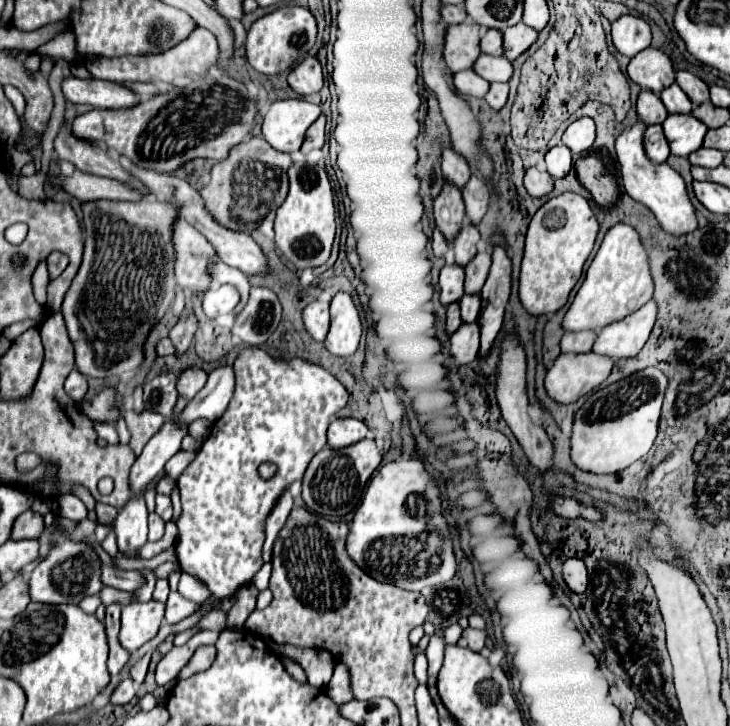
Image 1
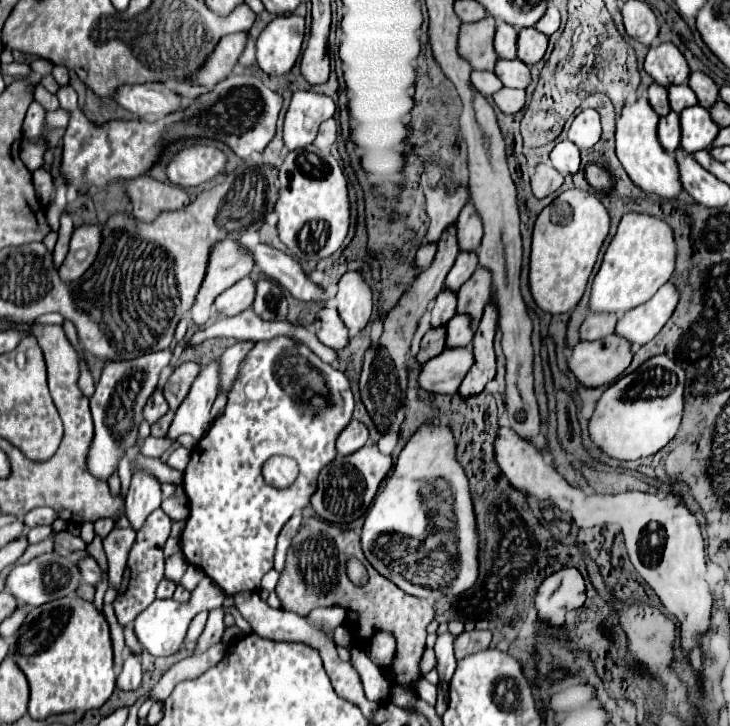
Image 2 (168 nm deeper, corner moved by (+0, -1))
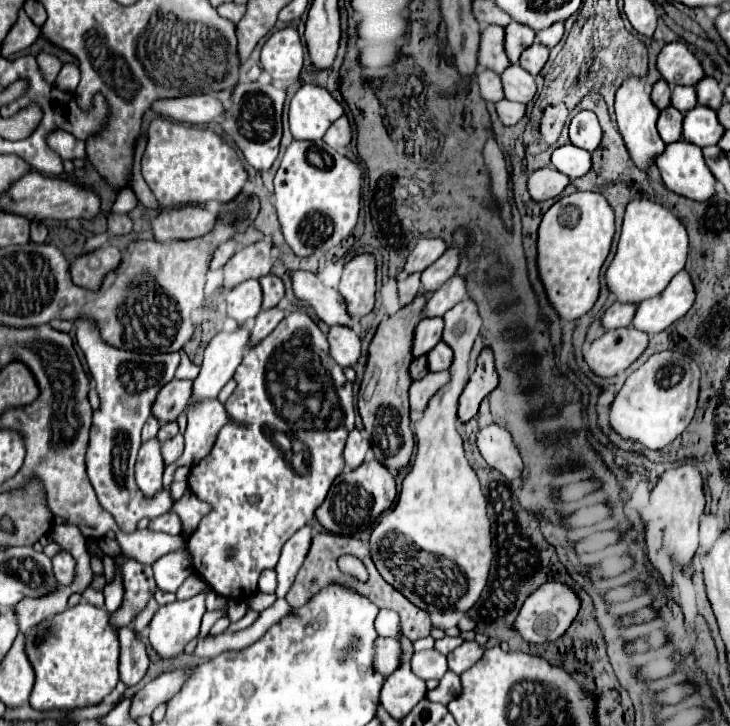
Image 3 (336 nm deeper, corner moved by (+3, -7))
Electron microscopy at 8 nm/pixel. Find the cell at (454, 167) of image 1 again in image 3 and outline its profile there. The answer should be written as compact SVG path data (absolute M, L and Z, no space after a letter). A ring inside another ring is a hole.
M422 238L418 240L416 248L410 252L408 262L404 266L406 274L412 272L424 272L428 266L432 266L446 250L446 242L442 238Z

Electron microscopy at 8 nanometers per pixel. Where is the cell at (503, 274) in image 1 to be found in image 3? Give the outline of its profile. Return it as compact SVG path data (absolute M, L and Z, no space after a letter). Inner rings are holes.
M486 348L484 352L480 352L476 360L476 370L472 372L464 392L460 394L460 402L458 402L460 422L468 422L470 418L474 418L478 414L478 406L482 398L486 398L496 386L498 386L498 374L494 368L494 356L492 350Z

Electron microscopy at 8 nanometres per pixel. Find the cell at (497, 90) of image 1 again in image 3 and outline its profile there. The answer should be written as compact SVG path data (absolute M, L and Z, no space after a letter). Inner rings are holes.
M500 100L496 102L496 112L498 112L498 118L504 126L512 126L516 124L524 112L526 112L526 104L520 104L520 102L512 102L512 100Z

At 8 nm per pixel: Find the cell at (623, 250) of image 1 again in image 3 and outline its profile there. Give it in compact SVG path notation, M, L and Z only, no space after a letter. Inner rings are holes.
M646 198L632 200L626 206L618 250L606 270L606 286L616 302L640 304L658 296L668 286L668 282L684 268L686 256L688 236L682 222L660 204Z

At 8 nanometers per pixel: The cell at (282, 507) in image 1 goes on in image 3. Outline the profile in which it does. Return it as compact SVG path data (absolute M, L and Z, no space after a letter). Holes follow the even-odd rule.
M304 526L284 544L280 560L274 568L276 574L278 574L278 588L276 588L278 598L284 598L288 588L292 586L296 572L302 566L306 552L310 548L310 540L312 540L312 530L310 530L310 526Z

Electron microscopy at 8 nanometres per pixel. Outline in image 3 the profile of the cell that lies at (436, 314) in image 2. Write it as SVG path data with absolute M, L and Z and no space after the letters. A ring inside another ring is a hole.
M422 318L420 324L416 326L416 336L412 346L414 358L428 354L442 340L442 330L444 330L442 318Z

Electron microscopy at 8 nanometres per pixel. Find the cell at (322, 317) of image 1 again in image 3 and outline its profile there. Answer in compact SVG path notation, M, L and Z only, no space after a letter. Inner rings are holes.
M332 326L326 334L330 356L342 366L354 366L360 358L360 338L350 326Z

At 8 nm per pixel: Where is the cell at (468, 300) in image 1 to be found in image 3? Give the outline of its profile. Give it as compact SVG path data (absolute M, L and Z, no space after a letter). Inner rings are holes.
M438 342L428 352L428 368L430 372L438 372L438 370L448 370L450 366L452 366L452 350L448 348L448 344Z

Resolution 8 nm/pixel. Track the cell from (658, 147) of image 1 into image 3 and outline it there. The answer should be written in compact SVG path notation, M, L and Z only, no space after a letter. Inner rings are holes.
M668 106L666 110L660 112L658 132L660 132L660 138L664 140L664 144L672 144L682 138L682 118L684 118L684 114L672 106Z

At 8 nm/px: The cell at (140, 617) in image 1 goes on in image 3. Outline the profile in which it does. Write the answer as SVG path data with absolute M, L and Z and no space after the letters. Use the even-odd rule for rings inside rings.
M206 592L184 602L176 600L168 606L160 606L148 624L148 640L154 652L164 660L180 656L184 646L198 636L204 612Z

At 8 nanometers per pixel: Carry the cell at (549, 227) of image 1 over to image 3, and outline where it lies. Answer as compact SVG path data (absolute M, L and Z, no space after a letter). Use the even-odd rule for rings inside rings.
M574 192L560 198L542 218L538 228L538 276L550 306L562 320L584 316L600 292L598 274L610 252L614 236L614 212L606 198L596 192Z

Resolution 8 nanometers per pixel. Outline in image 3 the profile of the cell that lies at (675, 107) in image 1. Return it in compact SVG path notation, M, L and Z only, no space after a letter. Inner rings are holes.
M678 86L672 90L672 106L676 106L680 112L688 112L696 104L696 90L692 86Z

